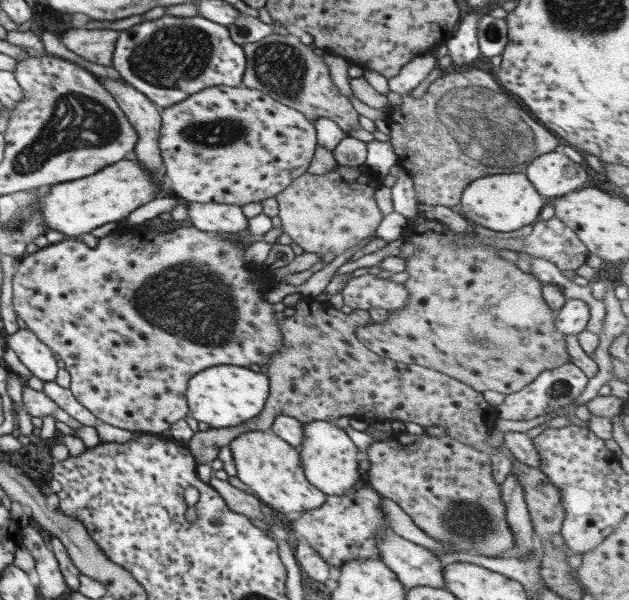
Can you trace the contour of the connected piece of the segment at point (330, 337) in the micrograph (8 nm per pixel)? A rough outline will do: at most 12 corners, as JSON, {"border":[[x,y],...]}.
{"border":[[303,296],[277,320],[262,411],[195,432],[209,464],[276,415],[437,425],[486,452],[489,404],[444,373],[379,357],[373,322]]}

